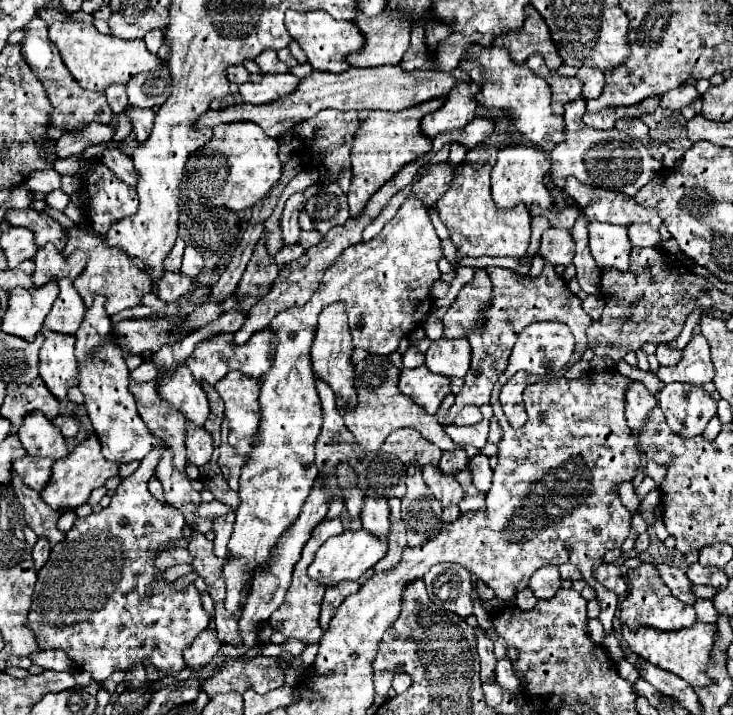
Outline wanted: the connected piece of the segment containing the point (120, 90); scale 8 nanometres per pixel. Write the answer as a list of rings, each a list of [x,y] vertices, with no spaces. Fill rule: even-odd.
[[[115,84],[115,86],[109,86],[105,90],[105,96],[107,96],[107,102],[113,110],[113,114],[119,114],[127,108],[129,100],[127,100],[127,94],[125,94],[125,86],[123,84]]]

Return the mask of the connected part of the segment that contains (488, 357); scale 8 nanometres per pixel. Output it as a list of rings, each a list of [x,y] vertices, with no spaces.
[[[545,262],[543,272],[539,276],[529,276],[529,274],[521,276],[515,270],[495,268],[495,266],[487,266],[485,270],[493,282],[493,302],[489,304],[489,308],[485,308],[485,314],[481,314],[481,322],[483,322],[481,330],[477,330],[477,334],[469,334],[467,338],[471,344],[471,368],[469,368],[469,374],[465,376],[465,384],[461,392],[456,395],[455,402],[449,409],[445,426],[453,424],[453,420],[463,407],[467,405],[480,407],[481,404],[489,404],[493,384],[497,382],[497,378],[503,374],[507,366],[509,350],[513,348],[517,334],[531,322],[537,322],[537,320],[563,322],[571,328],[577,344],[575,353],[564,368],[553,374],[537,376],[537,382],[563,377],[577,360],[581,360],[583,352],[587,349],[587,326],[593,320],[585,314],[585,310],[581,308],[581,300],[567,288],[567,282],[553,270],[553,266],[549,266],[549,262]]]

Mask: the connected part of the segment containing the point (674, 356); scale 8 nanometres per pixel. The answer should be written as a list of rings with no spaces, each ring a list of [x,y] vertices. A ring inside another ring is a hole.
[[[659,344],[655,354],[657,354],[657,360],[661,366],[673,366],[681,360],[681,350],[673,350],[667,344]]]

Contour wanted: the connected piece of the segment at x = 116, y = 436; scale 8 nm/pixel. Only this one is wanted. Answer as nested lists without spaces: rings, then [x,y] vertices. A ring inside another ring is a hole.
[[[105,298],[93,300],[93,306],[87,308],[75,338],[75,354],[79,362],[79,390],[85,394],[85,408],[101,442],[103,456],[111,462],[129,464],[133,460],[141,462],[141,458],[145,458],[147,452],[165,446],[137,414],[133,394],[127,388],[129,368],[119,348],[111,344],[111,318],[109,314],[105,314]],[[89,352],[93,352],[93,356]]]

